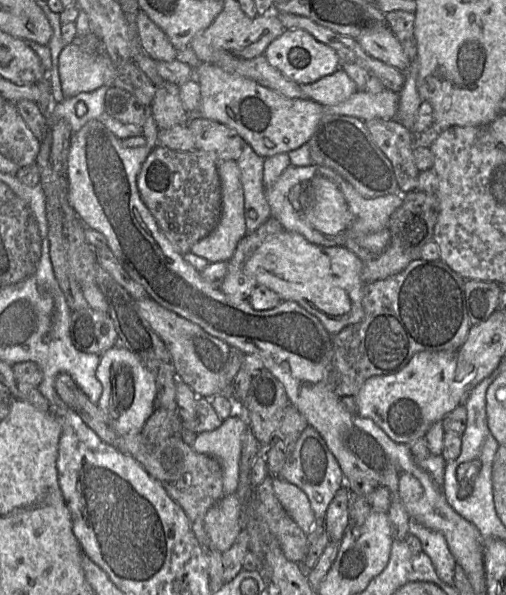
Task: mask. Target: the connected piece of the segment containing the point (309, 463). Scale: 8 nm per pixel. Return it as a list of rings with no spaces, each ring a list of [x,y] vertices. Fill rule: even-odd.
[[[307,425],[300,434],[290,457],[278,476],[296,485],[306,493],[315,518],[325,518],[328,505],[336,492],[345,484],[345,478],[337,459],[321,435],[310,425]]]

